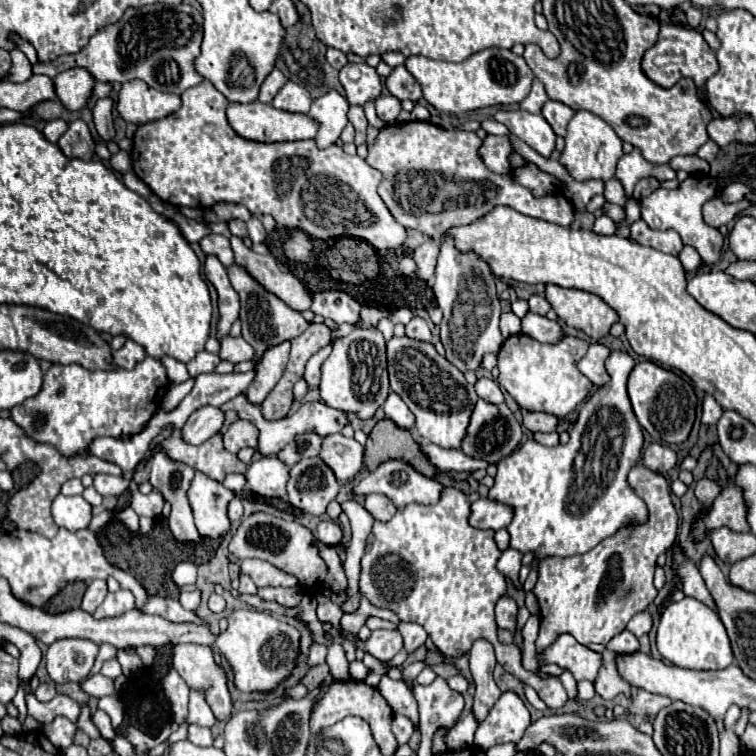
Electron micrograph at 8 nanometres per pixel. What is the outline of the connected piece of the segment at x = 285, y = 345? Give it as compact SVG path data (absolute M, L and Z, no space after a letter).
M281 341L281 345L273 345L273 349L267 349L259 357L259 361L255 363L255 379L247 389L247 397L251 403L261 405L275 383L281 379L289 357L289 347L289 341Z

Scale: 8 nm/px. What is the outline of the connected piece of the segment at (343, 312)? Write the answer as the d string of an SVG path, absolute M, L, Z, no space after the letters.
M321 291L311 293L311 297L311 311L325 319L333 319L335 323L355 323L359 319L361 305L343 291Z

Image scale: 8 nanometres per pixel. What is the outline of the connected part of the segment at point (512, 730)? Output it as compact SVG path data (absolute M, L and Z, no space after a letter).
M505 691L475 731L475 747L487 751L499 743L517 743L529 723L529 711L521 697L513 691Z

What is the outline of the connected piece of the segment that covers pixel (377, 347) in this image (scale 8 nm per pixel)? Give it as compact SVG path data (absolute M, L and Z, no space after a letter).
M355 329L347 337L335 341L329 359L321 367L321 399L335 409L345 409L345 413L357 415L367 421L385 403L389 395L387 381L387 361L385 361L385 339L379 329Z

